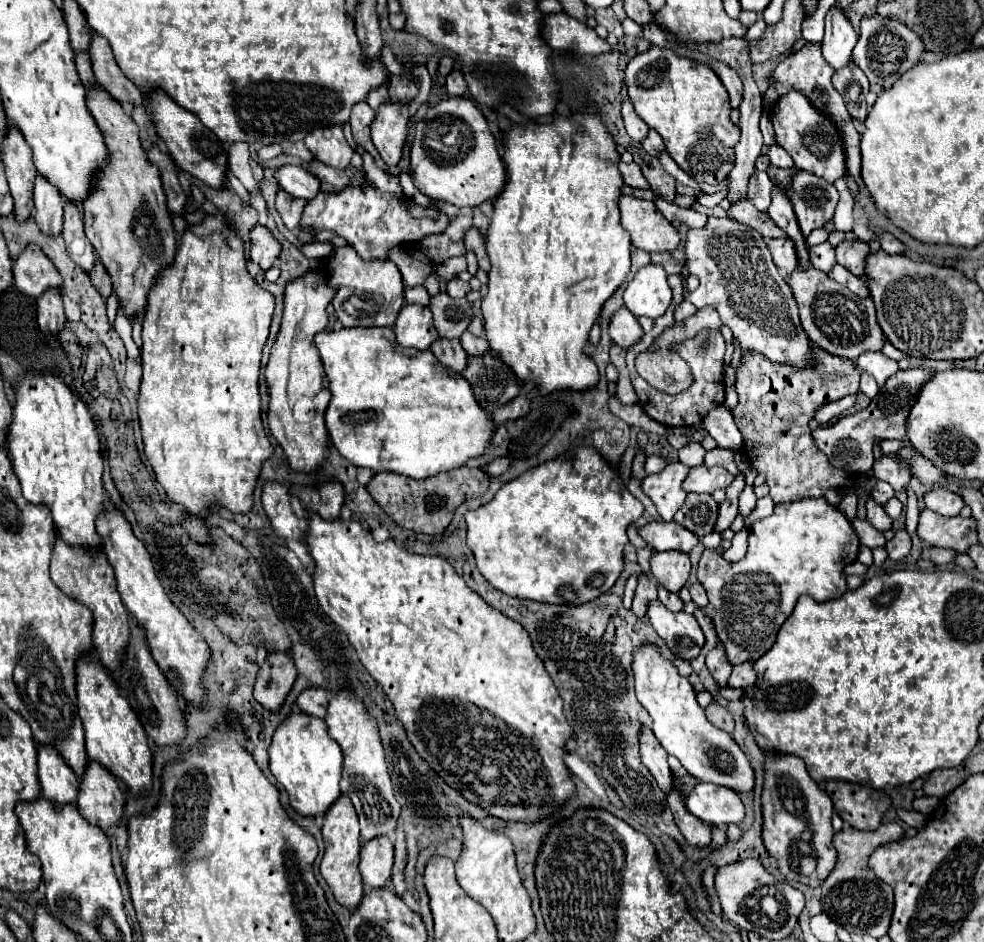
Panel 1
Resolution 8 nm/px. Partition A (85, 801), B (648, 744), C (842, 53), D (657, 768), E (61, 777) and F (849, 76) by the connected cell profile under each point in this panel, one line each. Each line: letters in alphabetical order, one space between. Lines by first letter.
A
B D
C
E
F

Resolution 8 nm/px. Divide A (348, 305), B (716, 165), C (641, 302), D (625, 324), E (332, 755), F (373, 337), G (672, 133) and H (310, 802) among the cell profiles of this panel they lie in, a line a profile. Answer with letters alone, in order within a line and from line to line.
A
B G
C
D
E H
F

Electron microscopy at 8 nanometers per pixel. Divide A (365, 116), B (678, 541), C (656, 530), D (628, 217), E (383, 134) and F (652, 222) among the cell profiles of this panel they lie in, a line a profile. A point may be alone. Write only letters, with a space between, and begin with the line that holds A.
A
B C
D F
E

